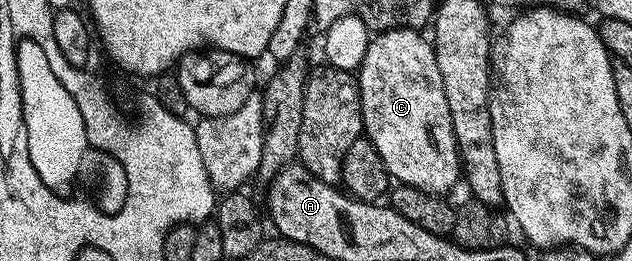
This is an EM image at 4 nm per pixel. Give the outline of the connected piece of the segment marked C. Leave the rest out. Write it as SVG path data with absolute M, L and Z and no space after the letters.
M396 27L378 33L370 41L367 55L357 71L362 129L394 183L402 182L425 194L445 194L459 182L463 171L438 61L432 43L420 34L420 31L412 27Z

